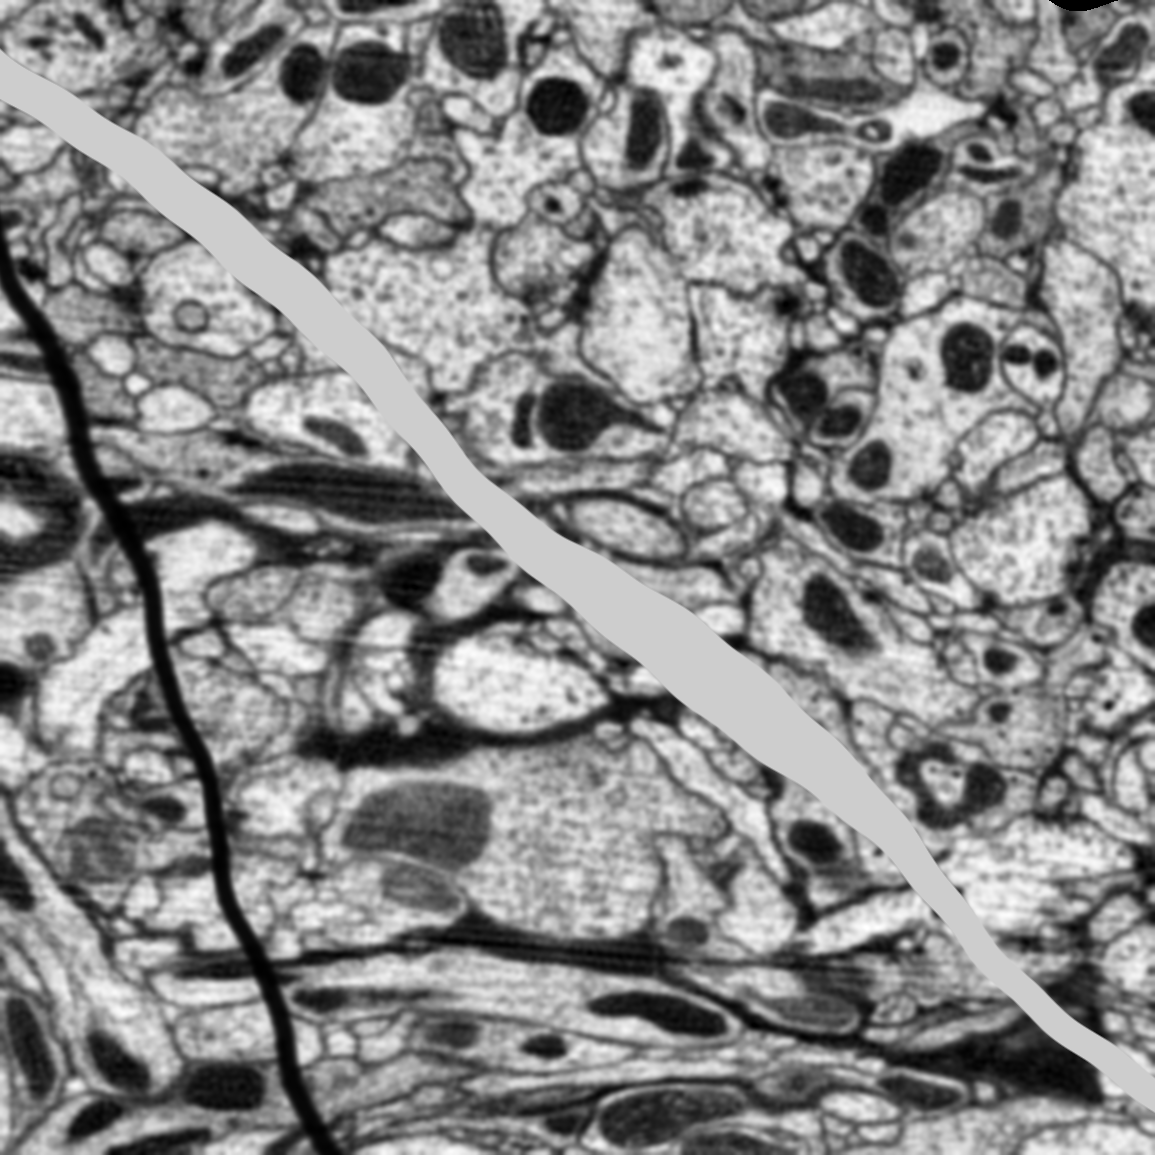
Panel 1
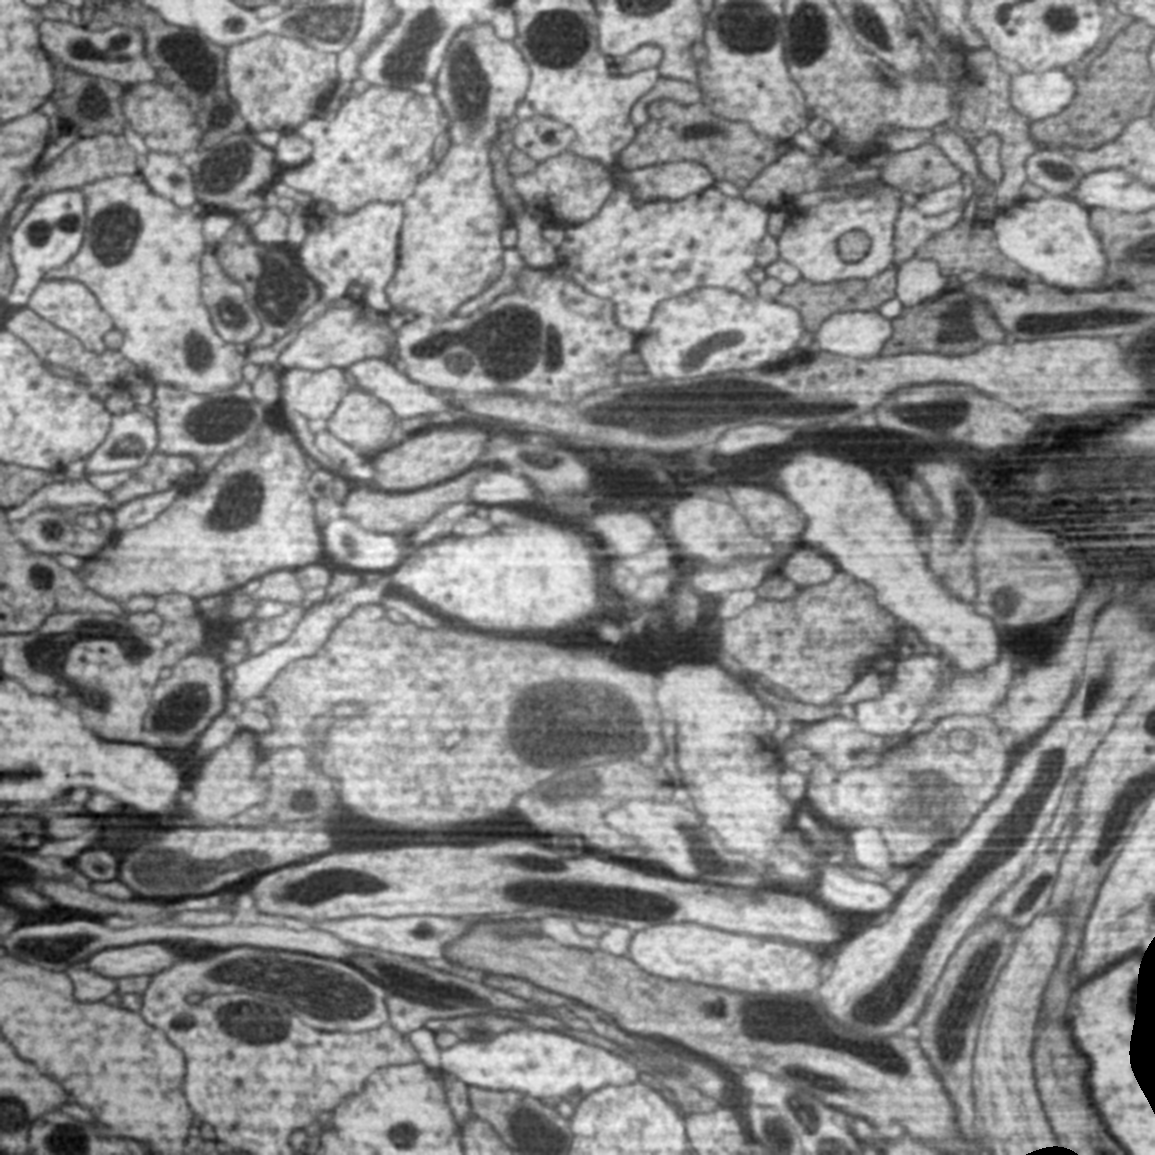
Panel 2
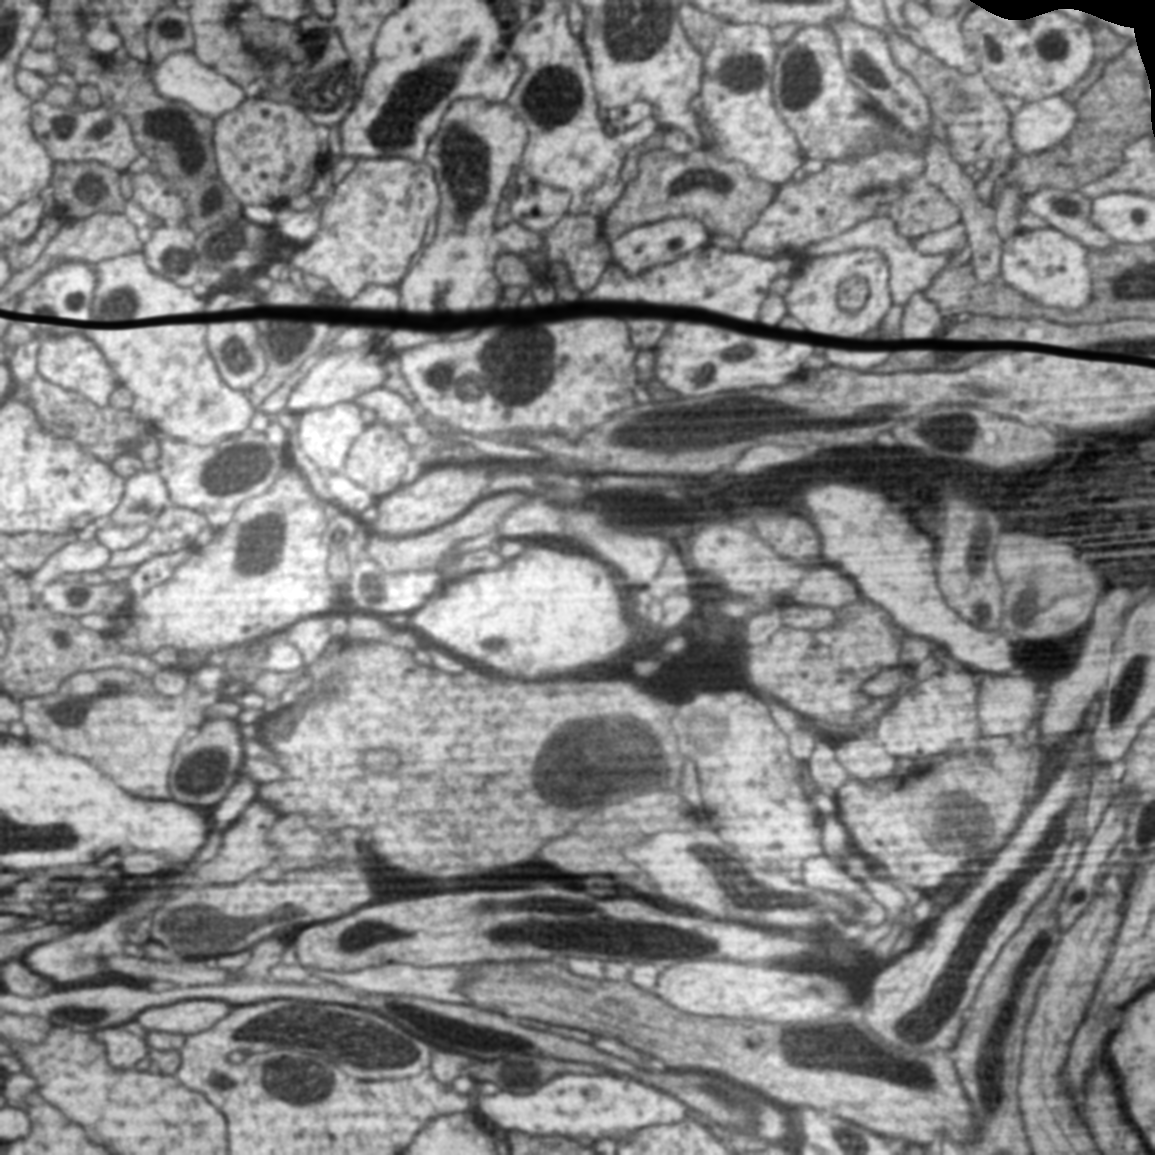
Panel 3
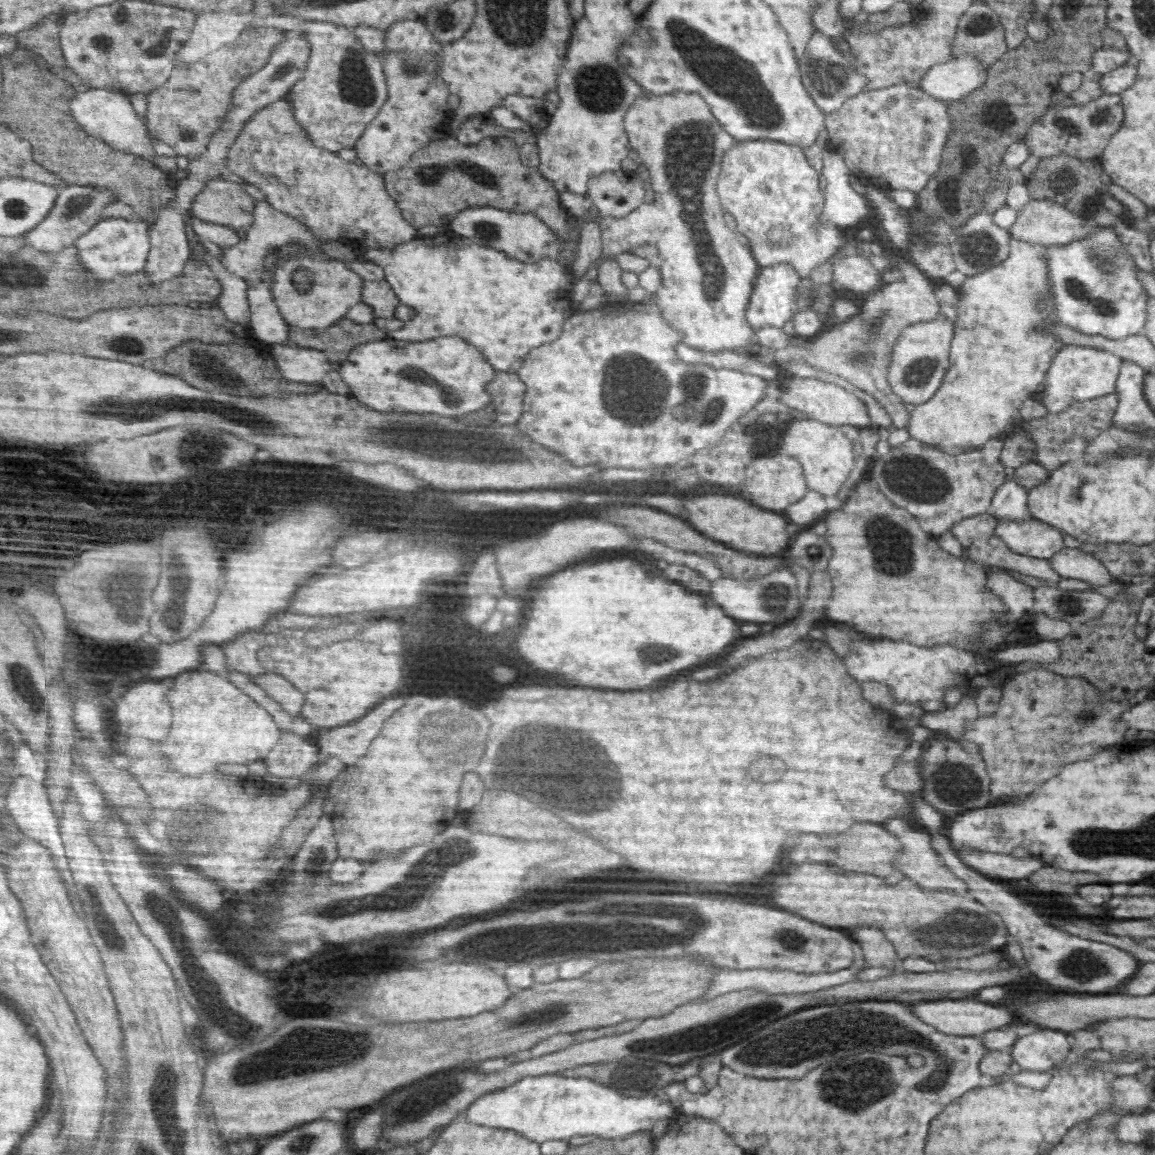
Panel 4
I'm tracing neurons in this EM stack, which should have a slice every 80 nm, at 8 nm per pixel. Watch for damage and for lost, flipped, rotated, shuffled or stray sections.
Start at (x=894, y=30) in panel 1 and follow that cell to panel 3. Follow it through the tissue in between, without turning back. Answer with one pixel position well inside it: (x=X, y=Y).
(x=216, y=21)

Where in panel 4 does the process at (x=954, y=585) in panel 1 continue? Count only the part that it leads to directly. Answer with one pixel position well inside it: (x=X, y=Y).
(x=1009, y=502)

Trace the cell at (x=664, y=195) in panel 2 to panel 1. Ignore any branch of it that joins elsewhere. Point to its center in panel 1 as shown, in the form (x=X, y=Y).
(x=409, y=230)

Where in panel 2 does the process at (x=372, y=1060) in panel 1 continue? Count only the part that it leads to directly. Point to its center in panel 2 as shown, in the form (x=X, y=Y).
(x=561, y=929)

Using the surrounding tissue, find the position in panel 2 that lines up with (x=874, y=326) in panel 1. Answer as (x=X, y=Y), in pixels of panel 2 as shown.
(x=214, y=215)

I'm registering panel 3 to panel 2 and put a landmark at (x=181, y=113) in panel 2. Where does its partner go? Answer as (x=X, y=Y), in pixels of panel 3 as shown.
(x=177, y=188)

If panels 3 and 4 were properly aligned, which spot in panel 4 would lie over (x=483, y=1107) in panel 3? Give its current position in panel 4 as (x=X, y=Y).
(x=671, y=1108)

